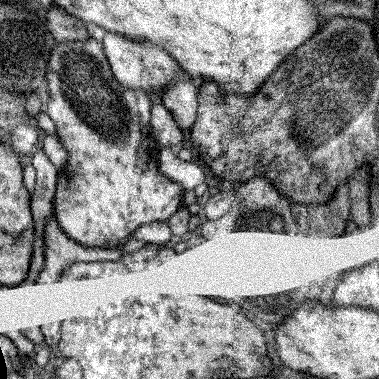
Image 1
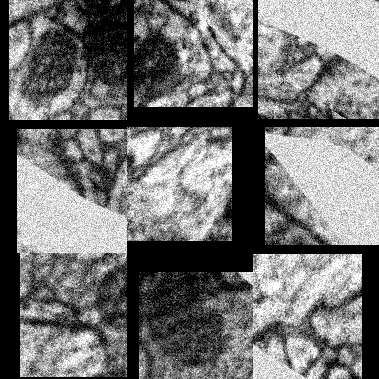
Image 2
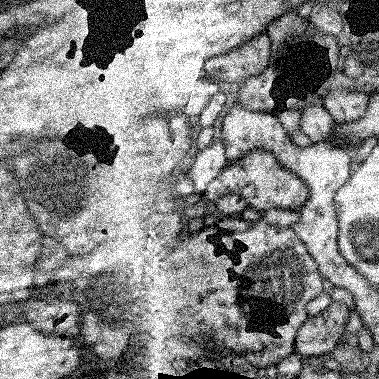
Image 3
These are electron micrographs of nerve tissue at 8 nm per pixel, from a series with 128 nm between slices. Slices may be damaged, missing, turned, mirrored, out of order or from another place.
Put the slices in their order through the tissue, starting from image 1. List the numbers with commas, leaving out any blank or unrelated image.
1, 2, 3

